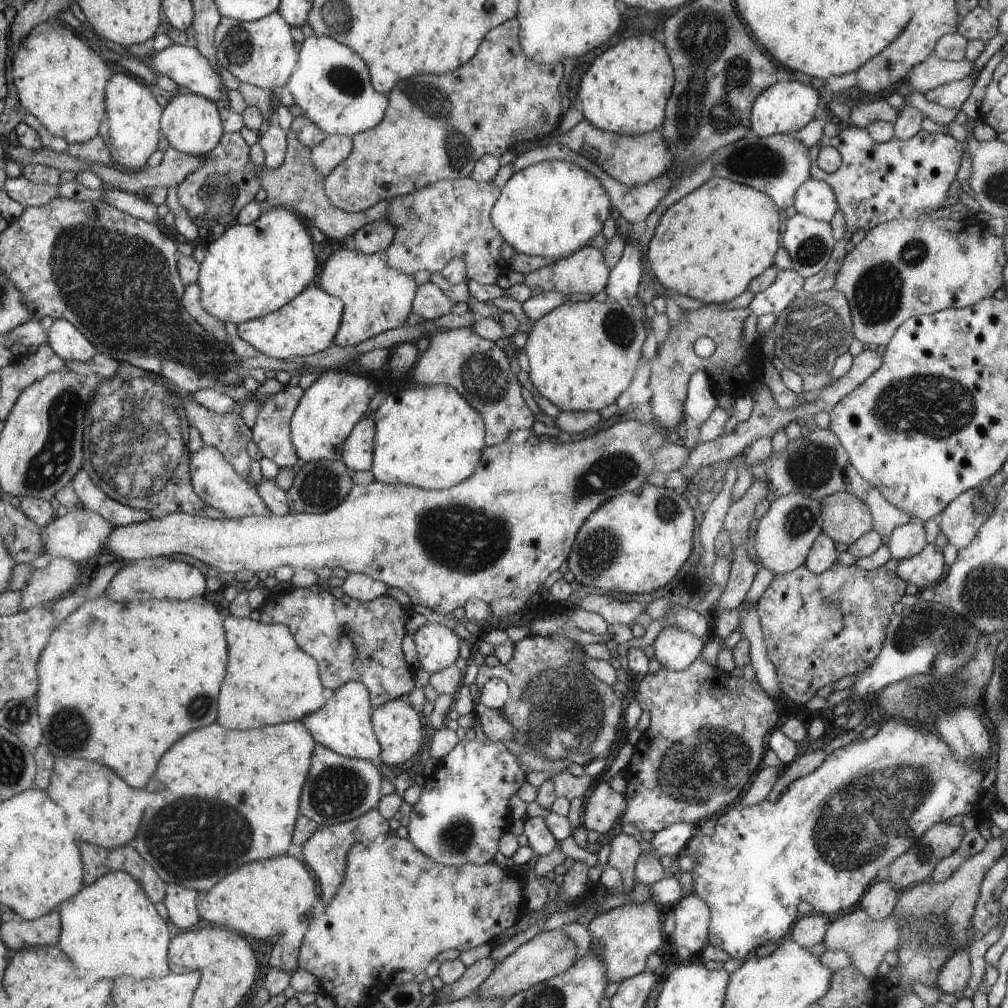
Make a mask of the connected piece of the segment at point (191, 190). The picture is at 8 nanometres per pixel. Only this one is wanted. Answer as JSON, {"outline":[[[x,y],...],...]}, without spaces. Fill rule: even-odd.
{"outline":[[[240,132],[224,133],[219,145],[216,145],[210,153],[203,154],[201,163],[186,178],[176,186],[180,204],[188,211],[197,226],[208,229],[220,223],[226,228],[237,222],[236,217],[240,209],[249,202],[254,201],[254,196],[261,188],[259,168],[250,158],[250,147]]]}

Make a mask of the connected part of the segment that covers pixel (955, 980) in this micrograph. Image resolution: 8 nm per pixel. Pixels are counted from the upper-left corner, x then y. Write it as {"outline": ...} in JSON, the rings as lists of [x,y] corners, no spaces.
{"outline":[[[968,949],[954,953],[940,969],[937,988],[943,993],[954,995],[963,992],[970,980],[971,960],[968,958]]]}

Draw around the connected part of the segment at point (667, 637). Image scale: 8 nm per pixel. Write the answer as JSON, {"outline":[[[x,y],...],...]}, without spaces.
{"outline":[[[674,627],[665,628],[653,643],[654,656],[662,667],[683,671],[701,656],[705,643],[690,632]]]}

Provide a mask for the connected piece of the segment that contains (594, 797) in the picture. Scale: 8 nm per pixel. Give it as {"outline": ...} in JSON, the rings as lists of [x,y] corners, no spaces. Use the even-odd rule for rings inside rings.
{"outline":[[[601,778],[595,781],[588,796],[584,798],[581,820],[588,831],[606,834],[626,810],[624,793],[614,792]]]}

